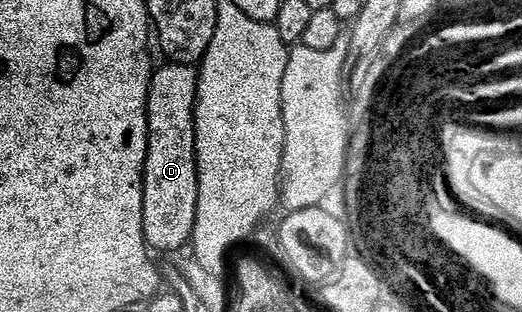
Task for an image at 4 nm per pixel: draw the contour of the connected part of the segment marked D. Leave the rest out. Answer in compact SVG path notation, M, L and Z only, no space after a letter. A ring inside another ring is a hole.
M164 63L153 72L148 92L148 154L144 164L144 238L149 250L157 254L176 253L192 239L194 219L198 215L196 111L199 91L200 79L193 66Z

